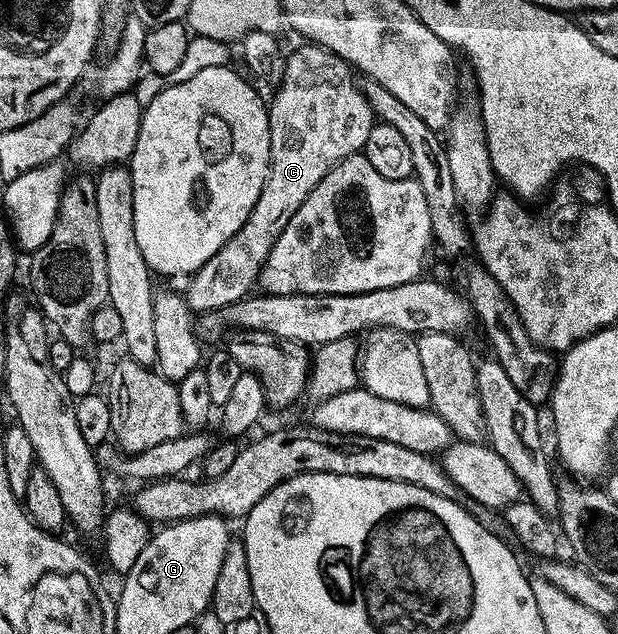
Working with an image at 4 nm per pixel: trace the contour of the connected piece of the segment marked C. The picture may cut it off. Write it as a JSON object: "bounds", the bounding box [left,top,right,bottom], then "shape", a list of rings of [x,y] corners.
{"bounds":[183,45,375,313],"shape":[[[305,45],[302,51],[291,54],[285,60],[285,73],[281,76],[279,90],[277,95],[277,103],[270,102],[269,108],[269,175],[265,178],[263,189],[259,193],[259,201],[255,201],[255,209],[247,217],[247,221],[243,221],[243,225],[239,228],[229,240],[219,249],[219,253],[215,253],[215,257],[211,257],[204,263],[198,271],[194,271],[188,280],[189,292],[184,292],[183,298],[189,304],[189,310],[194,313],[217,313],[222,307],[230,307],[233,303],[237,303],[240,299],[246,298],[254,290],[255,284],[258,282],[261,274],[261,266],[265,264],[267,253],[270,252],[271,245],[275,245],[275,241],[279,237],[279,233],[283,233],[283,229],[287,225],[287,221],[295,213],[295,209],[299,209],[299,205],[303,205],[303,201],[307,201],[307,197],[311,193],[311,189],[315,189],[315,185],[319,185],[319,181],[323,181],[323,177],[334,167],[336,163],[342,163],[348,155],[356,155],[364,148],[367,141],[367,135],[371,133],[375,122],[373,110],[369,108],[369,103],[365,100],[365,95],[360,86],[355,82],[352,83],[354,72],[348,63],[341,59],[334,51],[327,51],[320,45]]]}

